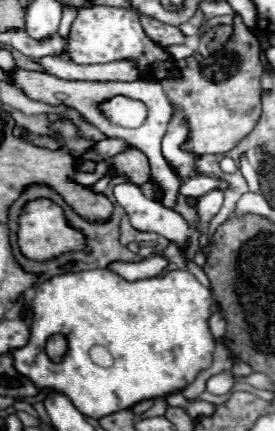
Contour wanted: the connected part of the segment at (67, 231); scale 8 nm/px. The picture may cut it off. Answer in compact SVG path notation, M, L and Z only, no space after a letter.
M34 199L22 207L18 217L18 245L22 255L32 261L50 261L70 251L90 251L86 235L68 225L62 207L58 207L52 199Z

